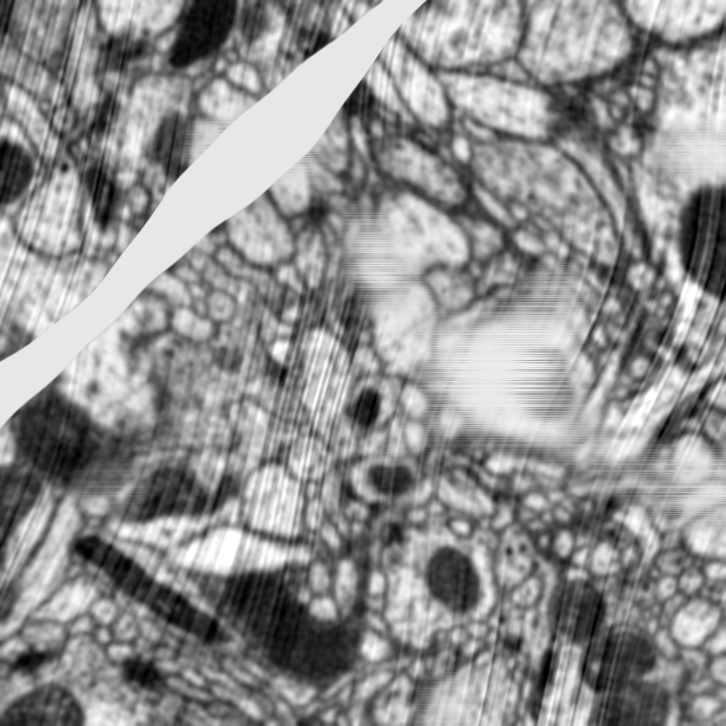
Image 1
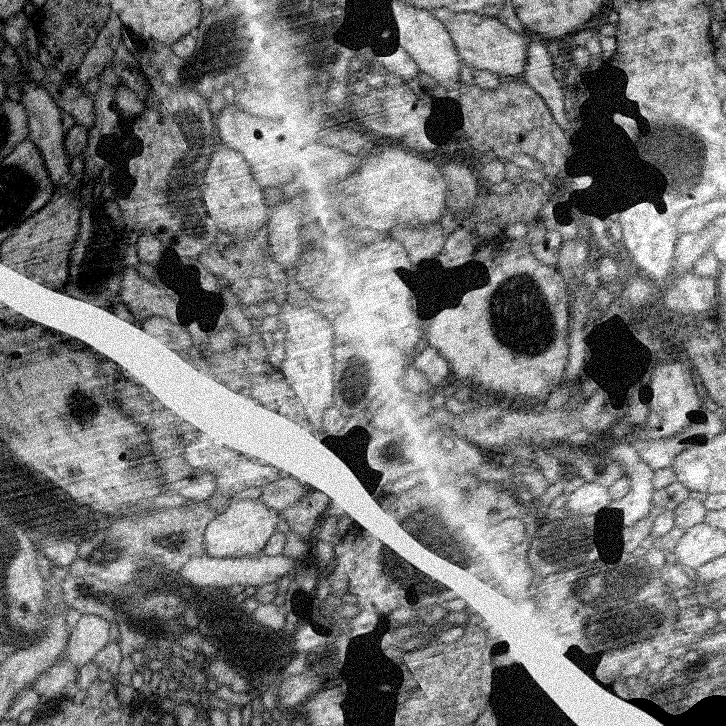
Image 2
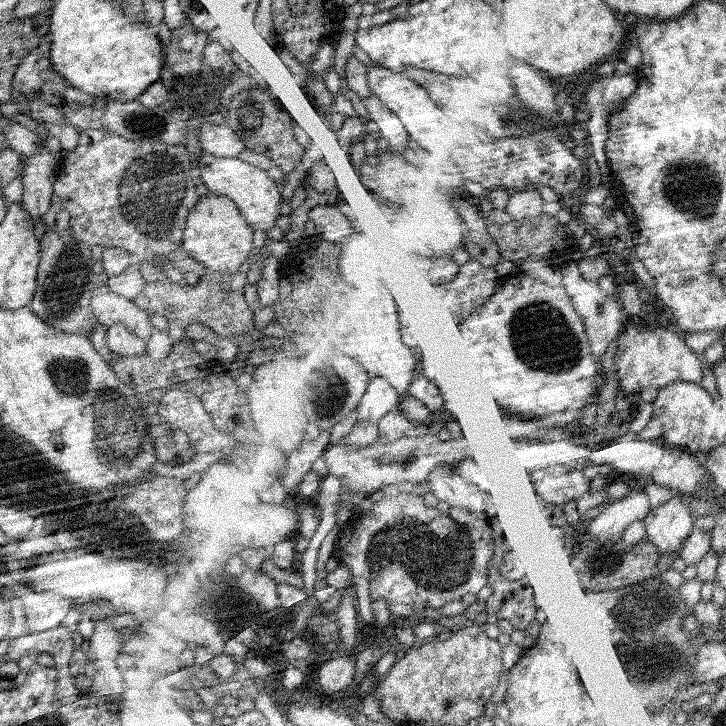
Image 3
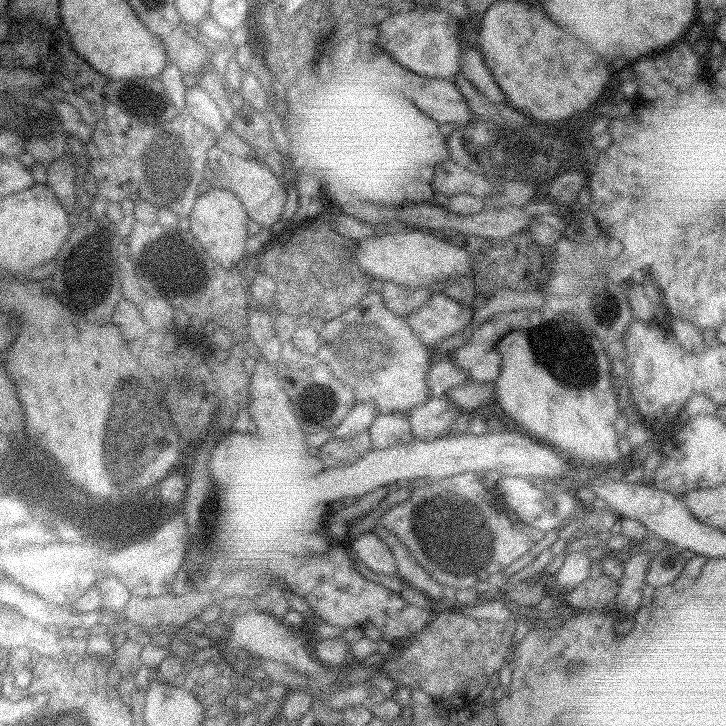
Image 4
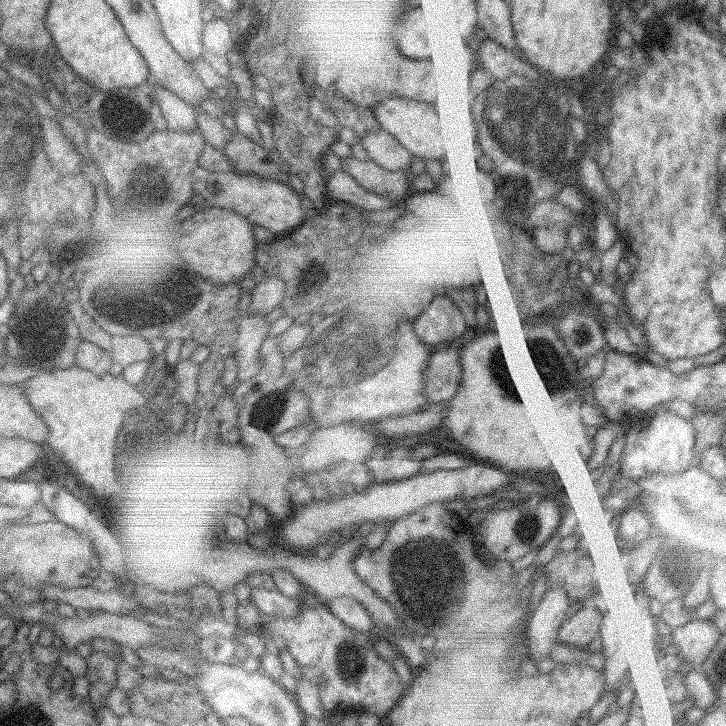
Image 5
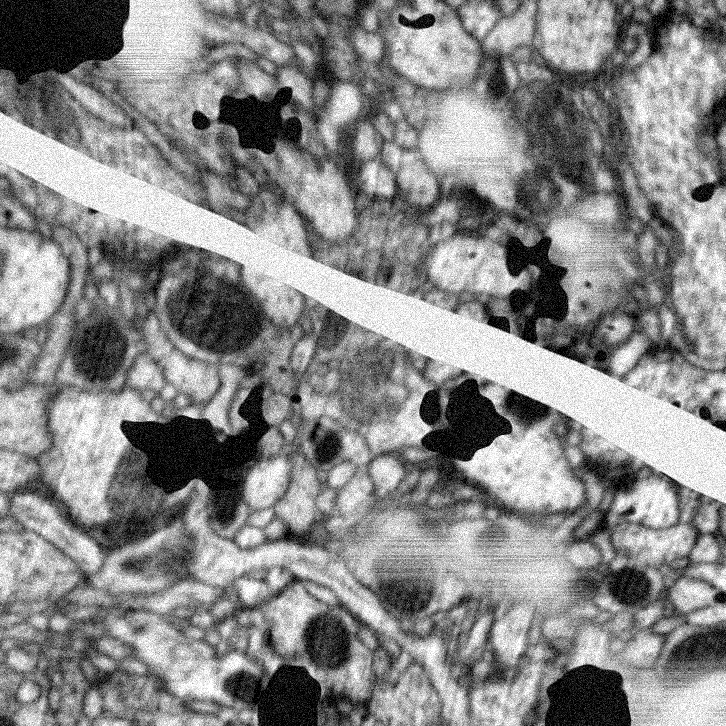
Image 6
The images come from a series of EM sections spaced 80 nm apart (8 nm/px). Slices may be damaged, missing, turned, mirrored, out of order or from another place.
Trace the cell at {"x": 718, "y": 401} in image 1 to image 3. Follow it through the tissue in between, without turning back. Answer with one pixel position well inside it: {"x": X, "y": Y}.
{"x": 681, "y": 150}

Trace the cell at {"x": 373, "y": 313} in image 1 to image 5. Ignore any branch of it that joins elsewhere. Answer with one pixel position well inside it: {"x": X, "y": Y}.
{"x": 359, "y": 348}

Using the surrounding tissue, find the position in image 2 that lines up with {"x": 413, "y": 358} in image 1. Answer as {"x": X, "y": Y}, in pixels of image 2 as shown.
{"x": 384, "y": 310}

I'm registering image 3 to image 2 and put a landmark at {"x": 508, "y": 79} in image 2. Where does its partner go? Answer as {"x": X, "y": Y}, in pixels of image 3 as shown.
{"x": 506, "y": 113}

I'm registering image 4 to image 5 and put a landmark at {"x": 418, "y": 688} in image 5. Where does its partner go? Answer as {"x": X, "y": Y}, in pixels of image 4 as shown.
{"x": 440, "y": 628}

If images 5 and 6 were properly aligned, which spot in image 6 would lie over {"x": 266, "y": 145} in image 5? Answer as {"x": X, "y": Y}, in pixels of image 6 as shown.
{"x": 311, "y": 97}

